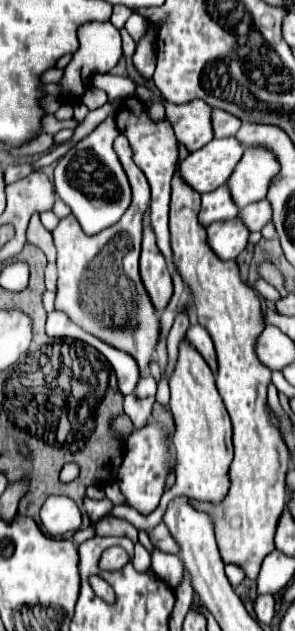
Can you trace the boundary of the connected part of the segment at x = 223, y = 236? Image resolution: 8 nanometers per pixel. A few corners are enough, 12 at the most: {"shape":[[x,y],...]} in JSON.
{"shape":[[240,217],[208,225],[220,259],[236,259],[250,231]]}

